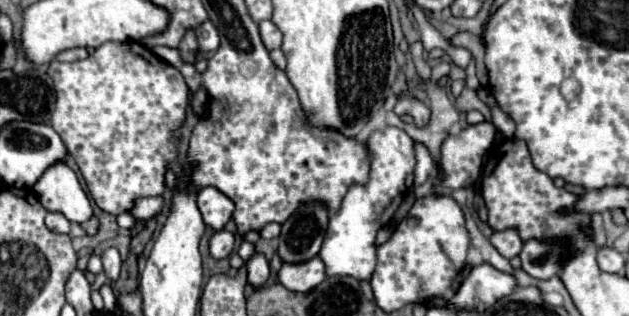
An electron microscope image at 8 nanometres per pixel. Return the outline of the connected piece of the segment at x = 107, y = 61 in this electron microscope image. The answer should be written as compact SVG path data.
M105 42L85 60L53 60L47 74L55 90L51 126L75 158L97 206L117 216L127 212L137 198L163 194L167 162L175 160L179 126L189 106L189 90L181 72L165 60L157 60L151 50L137 42Z

